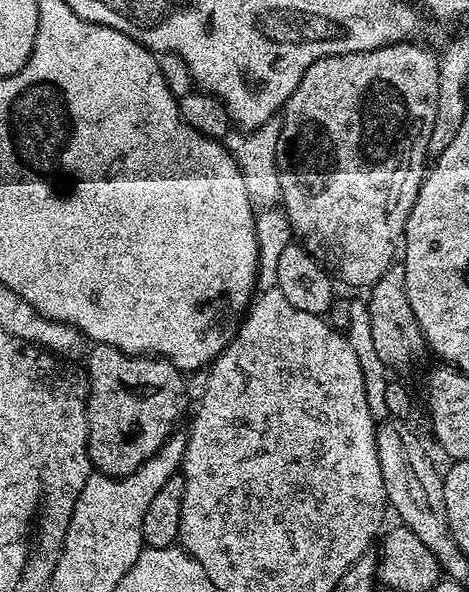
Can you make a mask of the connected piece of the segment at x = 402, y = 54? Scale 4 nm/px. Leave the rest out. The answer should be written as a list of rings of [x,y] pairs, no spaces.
[[[415,42],[390,44],[377,50],[368,52],[354,52],[340,56],[326,56],[309,66],[297,82],[297,90],[287,99],[281,109],[281,123],[279,125],[279,141],[275,147],[277,170],[279,171],[279,195],[281,208],[286,213],[291,224],[294,239],[302,244],[304,250],[325,269],[336,281],[348,284],[351,288],[369,290],[389,270],[389,266],[396,263],[397,249],[404,239],[407,230],[407,219],[415,205],[419,187],[423,185],[423,178],[429,168],[429,134],[433,134],[433,118],[437,118],[437,70],[439,62],[436,53],[422,48]]]

